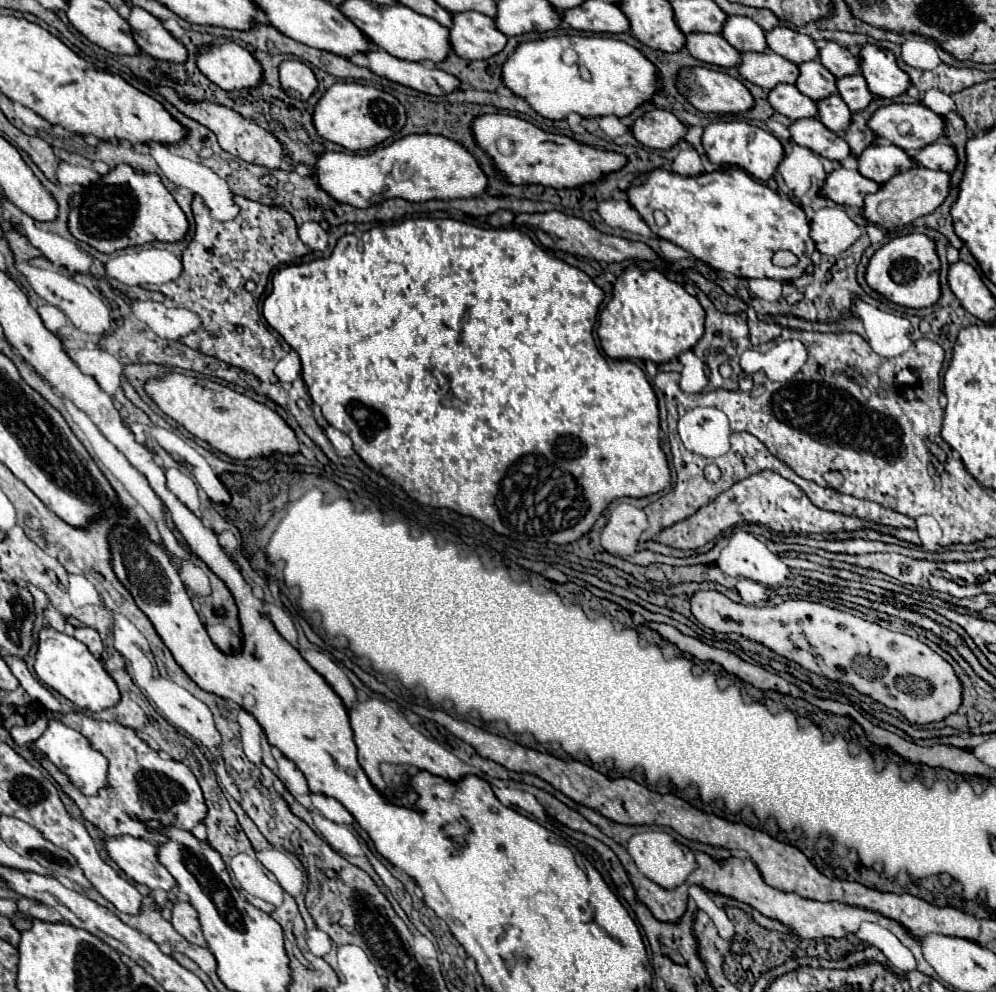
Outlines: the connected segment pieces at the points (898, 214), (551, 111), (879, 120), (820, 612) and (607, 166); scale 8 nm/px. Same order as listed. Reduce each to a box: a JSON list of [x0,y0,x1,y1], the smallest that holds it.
[[861,167,949,229],[501,35,659,121],[867,103,945,155],[691,591,961,725],[471,115,625,187]]

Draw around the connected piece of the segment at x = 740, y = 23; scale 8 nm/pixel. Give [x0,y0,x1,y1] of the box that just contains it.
[721,15,769,51]

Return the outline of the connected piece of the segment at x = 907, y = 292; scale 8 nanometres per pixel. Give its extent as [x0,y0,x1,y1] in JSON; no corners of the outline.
[865,233,941,309]

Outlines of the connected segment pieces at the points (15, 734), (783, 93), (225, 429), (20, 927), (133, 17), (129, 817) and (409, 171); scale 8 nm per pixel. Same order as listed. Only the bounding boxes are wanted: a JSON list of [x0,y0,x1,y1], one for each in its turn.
[[11,717,45,745],[767,83,817,121],[145,373,299,459],[11,911,33,931],[127,7,185,63],[41,713,205,843],[313,135,485,207]]

